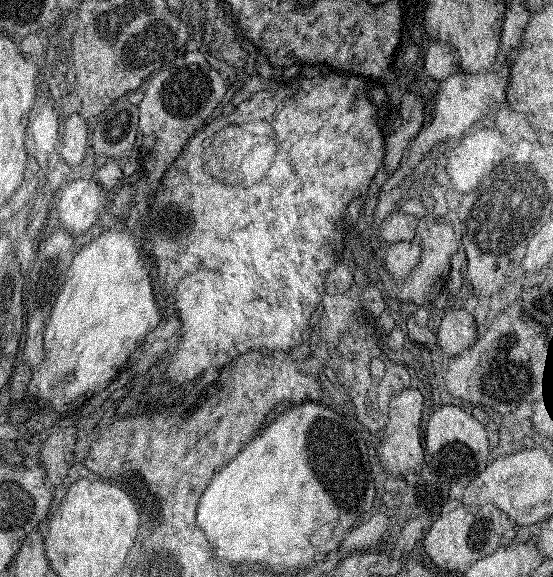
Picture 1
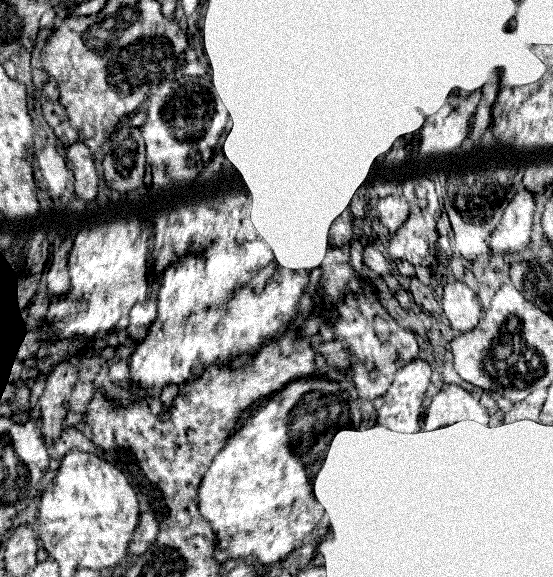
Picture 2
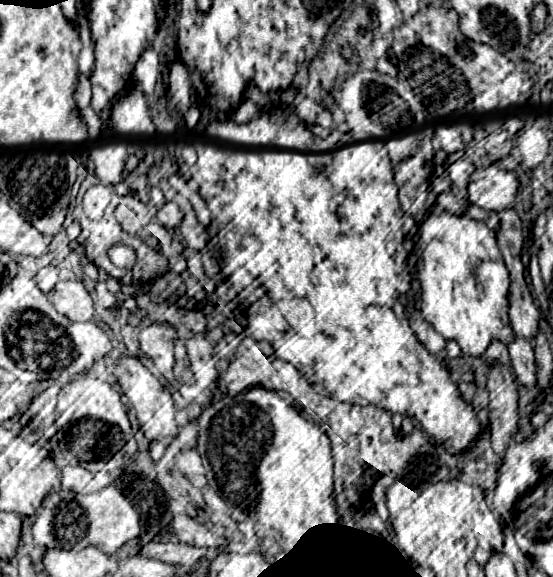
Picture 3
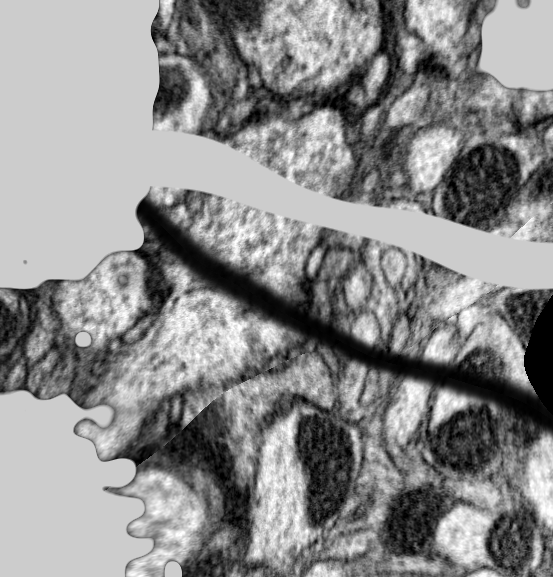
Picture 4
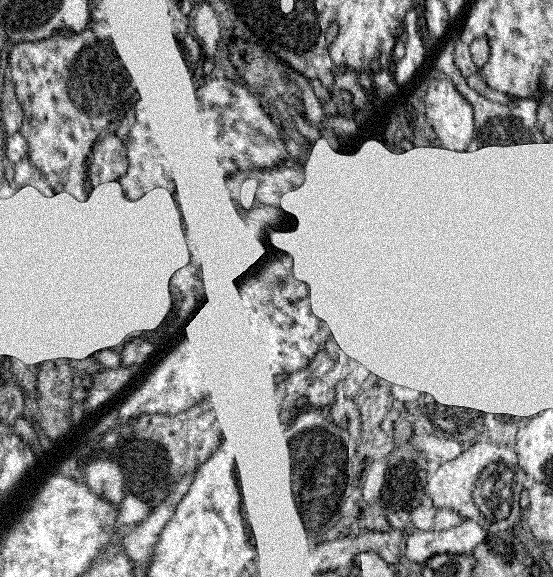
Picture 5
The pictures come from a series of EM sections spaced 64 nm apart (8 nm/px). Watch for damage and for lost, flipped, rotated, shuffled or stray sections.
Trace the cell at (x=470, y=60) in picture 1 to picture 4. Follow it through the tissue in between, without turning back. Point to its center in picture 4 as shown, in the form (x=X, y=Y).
(x=435, y=2)

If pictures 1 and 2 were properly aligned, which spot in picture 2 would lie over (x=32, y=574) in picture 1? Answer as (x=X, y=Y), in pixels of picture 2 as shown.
(x=22, y=554)

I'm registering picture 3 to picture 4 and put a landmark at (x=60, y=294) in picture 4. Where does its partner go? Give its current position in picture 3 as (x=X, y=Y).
(x=495, y=255)

